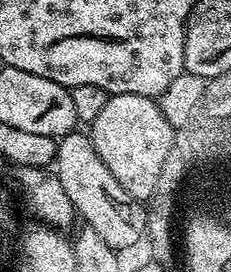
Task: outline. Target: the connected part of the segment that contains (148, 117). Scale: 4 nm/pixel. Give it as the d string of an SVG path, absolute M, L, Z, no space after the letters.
M113 94L106 100L102 112L94 116L90 124L90 137L94 152L102 156L102 164L110 168L114 180L130 192L141 204L145 195L155 185L156 173L159 173L160 161L164 161L172 144L170 120L160 110L157 99L137 94Z

